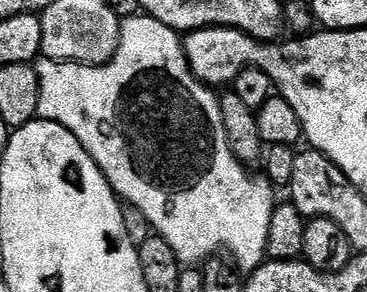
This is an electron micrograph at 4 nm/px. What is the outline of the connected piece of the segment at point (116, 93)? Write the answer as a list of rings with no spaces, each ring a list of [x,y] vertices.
[[[136,16],[122,19],[119,27],[119,46],[115,49],[115,56],[102,66],[84,66],[82,62],[52,62],[43,60],[38,63],[39,83],[41,84],[41,100],[39,101],[38,117],[44,122],[61,124],[89,152],[89,156],[101,168],[107,177],[107,182],[114,188],[116,195],[128,207],[139,210],[139,214],[152,226],[154,233],[173,248],[177,260],[181,264],[202,264],[208,258],[226,251],[233,259],[238,271],[244,276],[250,276],[255,269],[262,266],[267,258],[267,241],[269,240],[269,216],[273,216],[277,205],[276,191],[271,181],[262,176],[250,178],[247,175],[248,167],[229,152],[229,140],[225,140],[225,124],[221,124],[221,108],[219,98],[214,89],[208,88],[196,80],[187,64],[187,57],[183,52],[180,35],[161,24],[156,18],[150,16]]]

